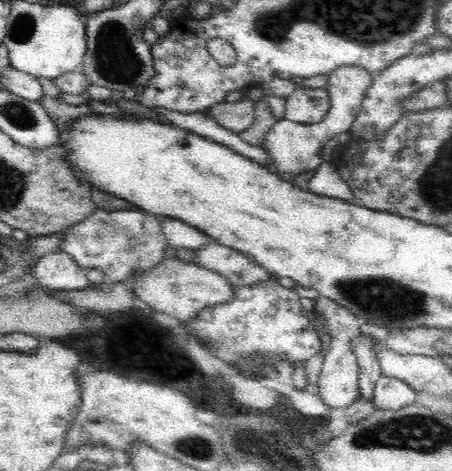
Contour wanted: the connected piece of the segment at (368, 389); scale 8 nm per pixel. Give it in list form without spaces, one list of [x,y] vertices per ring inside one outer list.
[[[360,332],[358,336],[352,338],[352,349],[356,353],[356,360],[359,364],[359,398],[366,398],[366,400],[373,400],[374,386],[376,380],[382,376],[380,369],[379,354],[373,348],[374,339],[372,337],[365,337]]]

